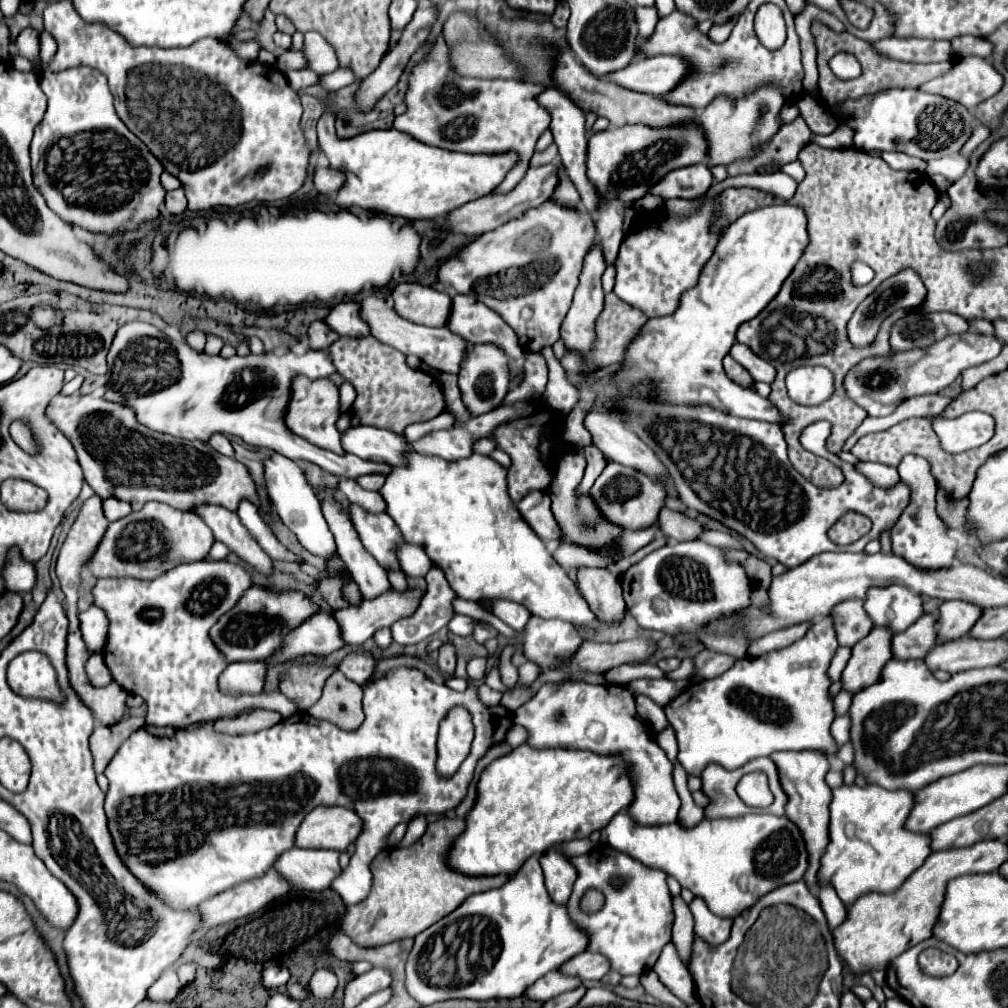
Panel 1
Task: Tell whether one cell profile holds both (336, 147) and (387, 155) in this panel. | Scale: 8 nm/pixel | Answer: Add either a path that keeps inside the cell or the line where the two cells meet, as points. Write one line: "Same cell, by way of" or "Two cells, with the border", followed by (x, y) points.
Same cell, by way of (365, 146)

